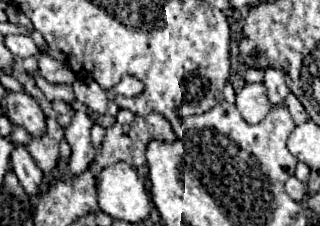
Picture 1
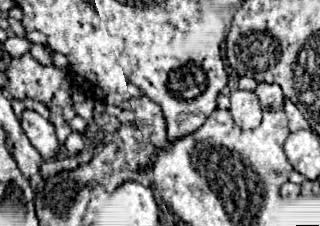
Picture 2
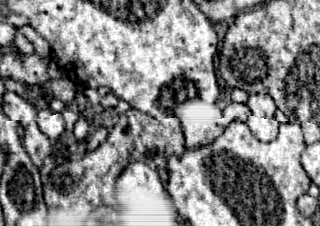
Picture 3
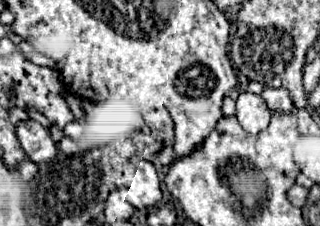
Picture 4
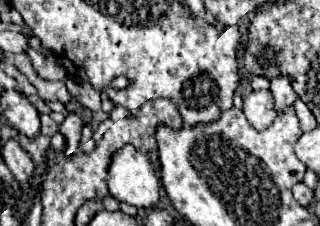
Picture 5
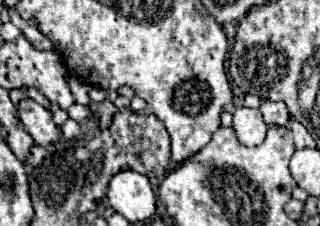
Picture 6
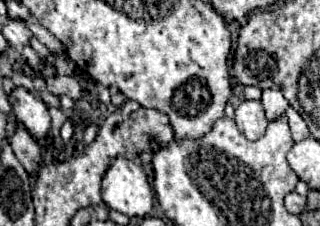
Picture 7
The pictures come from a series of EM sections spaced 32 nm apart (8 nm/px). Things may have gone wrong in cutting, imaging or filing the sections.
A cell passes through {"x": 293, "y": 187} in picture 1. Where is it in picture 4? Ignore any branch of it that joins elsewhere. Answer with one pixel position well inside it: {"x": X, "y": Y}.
{"x": 297, "y": 196}

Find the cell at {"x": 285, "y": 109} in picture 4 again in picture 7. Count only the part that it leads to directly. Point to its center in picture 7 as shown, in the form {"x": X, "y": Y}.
{"x": 275, "y": 105}

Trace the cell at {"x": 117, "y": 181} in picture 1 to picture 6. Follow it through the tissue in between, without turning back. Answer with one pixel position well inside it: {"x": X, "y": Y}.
{"x": 131, "y": 195}

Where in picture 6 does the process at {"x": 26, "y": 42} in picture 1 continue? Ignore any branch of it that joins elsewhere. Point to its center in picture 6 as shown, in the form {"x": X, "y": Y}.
{"x": 9, "y": 32}

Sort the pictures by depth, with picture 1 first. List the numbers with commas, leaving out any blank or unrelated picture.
1, 5, 7, 3, 2, 6, 4

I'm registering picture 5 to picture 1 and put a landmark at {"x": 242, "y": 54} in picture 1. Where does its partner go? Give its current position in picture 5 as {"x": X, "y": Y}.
{"x": 250, "y": 58}

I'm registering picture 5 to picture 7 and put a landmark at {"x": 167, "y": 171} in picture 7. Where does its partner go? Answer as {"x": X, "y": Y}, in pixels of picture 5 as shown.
{"x": 175, "y": 164}

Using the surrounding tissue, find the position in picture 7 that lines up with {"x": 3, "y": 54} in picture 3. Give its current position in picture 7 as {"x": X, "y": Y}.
{"x": 15, "y": 54}

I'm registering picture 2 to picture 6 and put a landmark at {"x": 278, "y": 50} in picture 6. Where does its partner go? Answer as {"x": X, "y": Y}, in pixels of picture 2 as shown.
{"x": 273, "y": 35}

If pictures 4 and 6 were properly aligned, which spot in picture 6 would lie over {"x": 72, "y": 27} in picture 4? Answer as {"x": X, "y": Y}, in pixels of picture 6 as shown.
{"x": 76, "y": 12}

